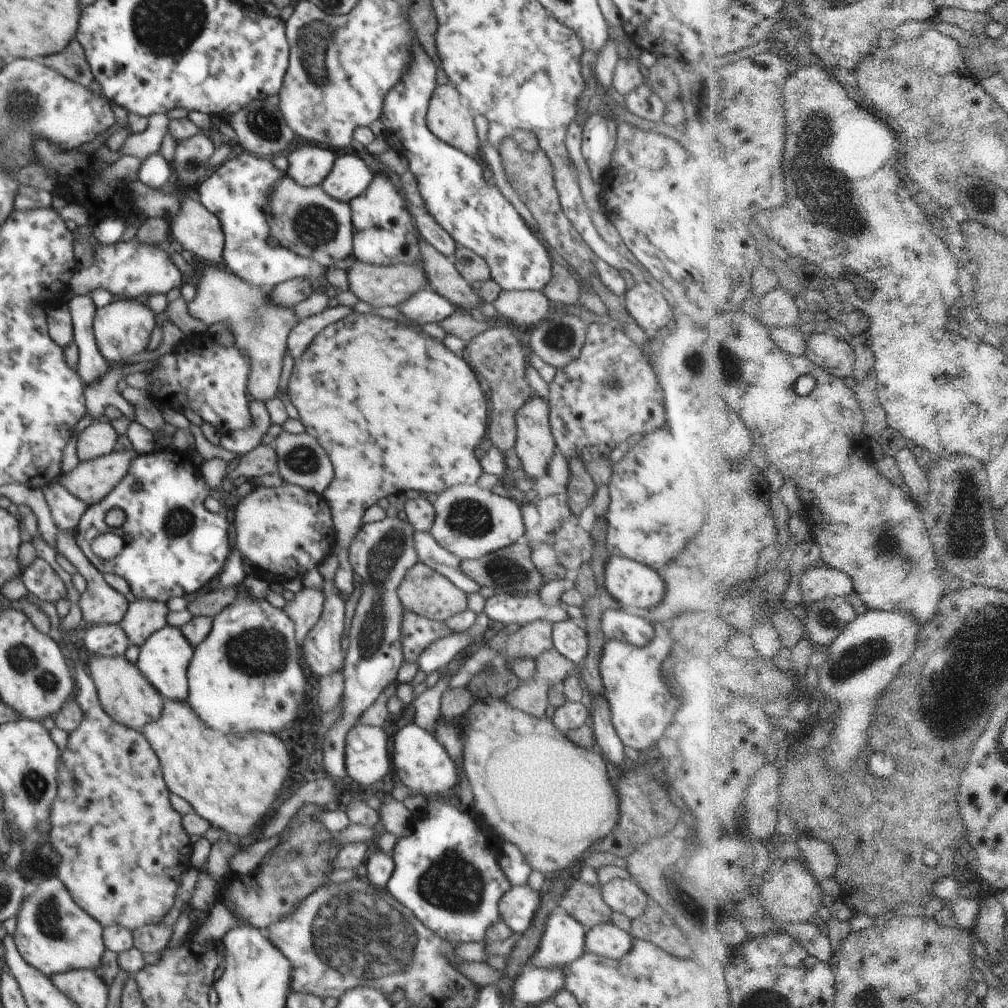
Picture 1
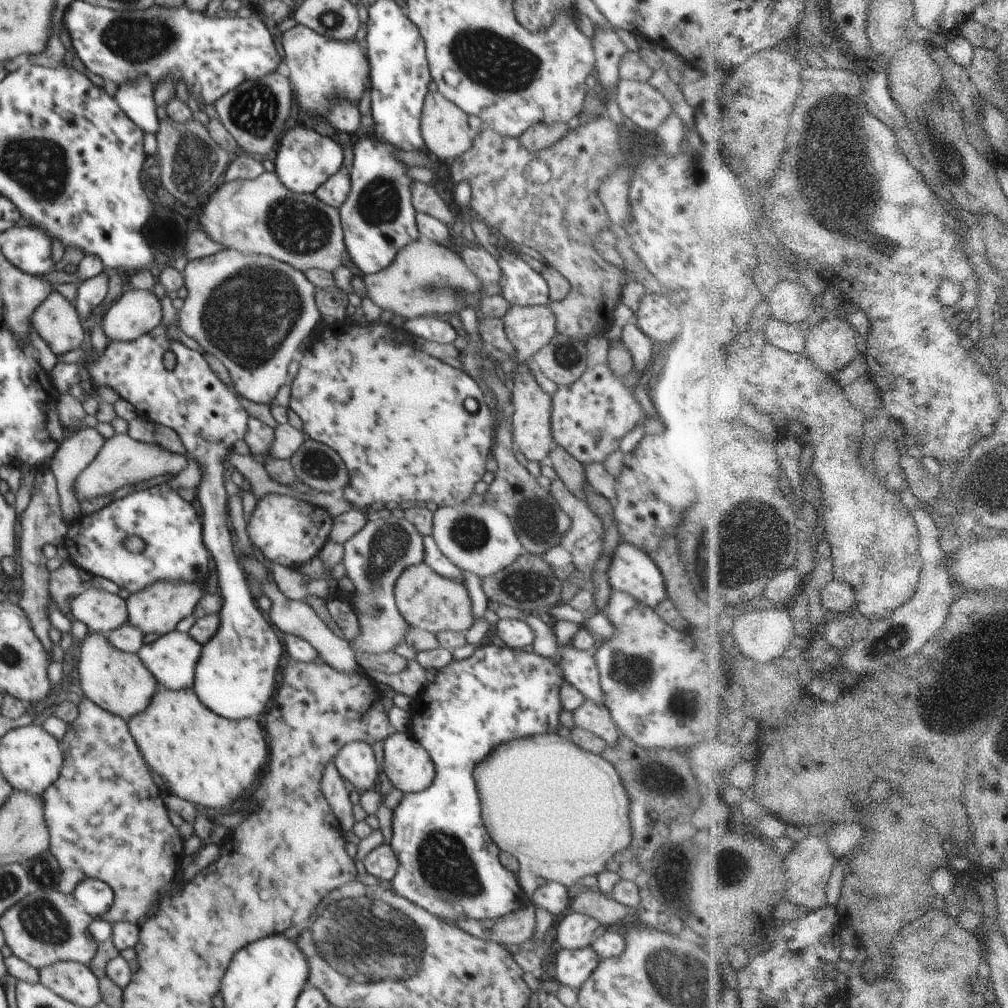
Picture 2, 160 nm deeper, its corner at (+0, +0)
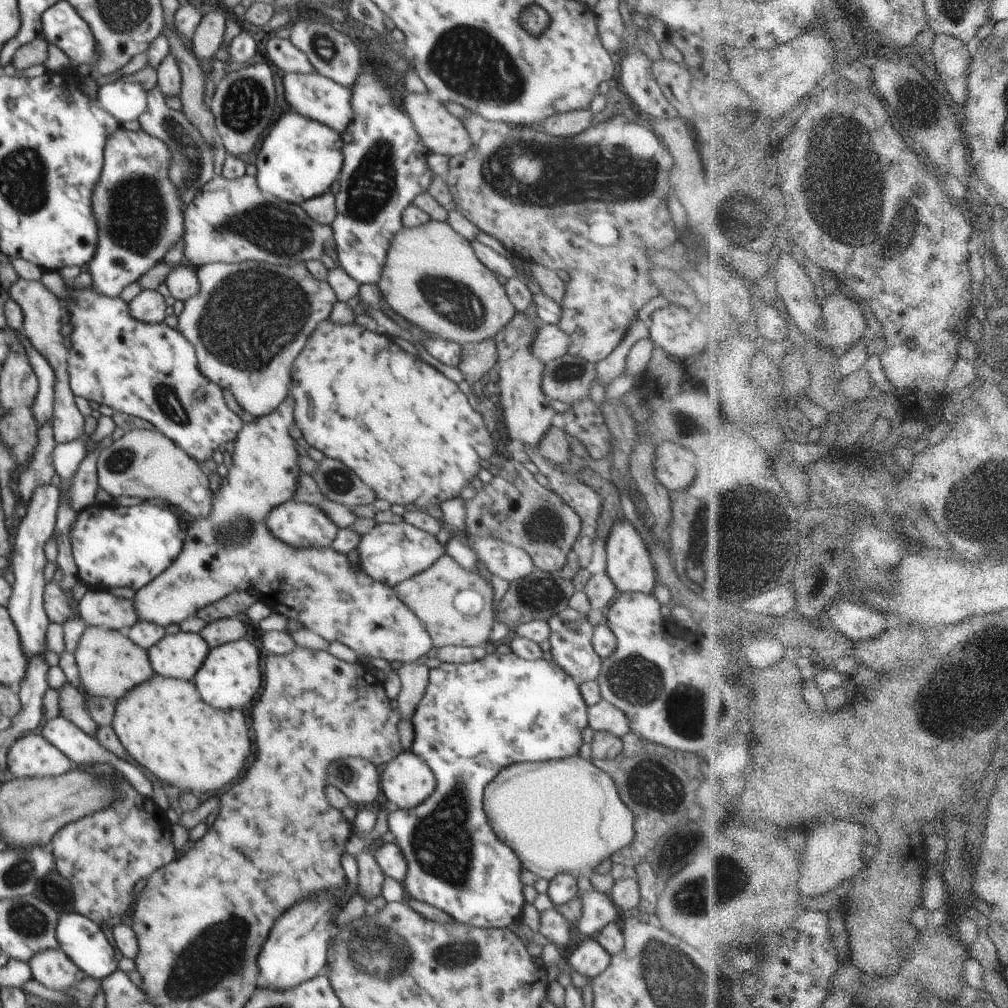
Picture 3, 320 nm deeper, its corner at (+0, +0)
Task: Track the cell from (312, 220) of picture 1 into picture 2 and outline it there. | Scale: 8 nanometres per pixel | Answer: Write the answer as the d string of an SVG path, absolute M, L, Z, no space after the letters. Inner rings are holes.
M264 171L262 175L253 179L240 179L234 182L222 183L207 199L203 206L198 211L198 226L197 229L204 231L204 234L222 244L224 249L203 257L190 261L185 271L182 273L182 278L185 281L188 295L184 299L183 306L177 311L179 316L179 328L183 334L190 336L192 340L196 340L198 346L204 350L206 354L214 354L226 366L234 383L235 390L244 398L252 400L252 402L270 404L274 400L278 389L284 386L287 381L288 365L290 364L293 354L300 346L304 338L308 337L314 328L318 327L321 322L321 314L319 313L315 294L317 293L314 284L304 275L306 270L310 268L320 268L320 270L334 270L342 262L342 256L347 250L344 240L344 230L341 225L339 209L332 208L324 204L315 193L312 194L296 194L288 190L278 175L272 171Z

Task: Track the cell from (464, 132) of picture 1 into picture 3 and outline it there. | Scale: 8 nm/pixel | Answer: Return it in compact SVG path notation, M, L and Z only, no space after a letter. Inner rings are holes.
M413 93L405 100L407 113L411 116L414 128L420 140L426 145L430 153L444 154L444 156L463 155L472 146L470 133L463 122L446 110L442 101L427 93Z

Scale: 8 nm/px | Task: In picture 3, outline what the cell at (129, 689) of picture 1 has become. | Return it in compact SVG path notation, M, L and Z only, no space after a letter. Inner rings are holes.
M86 626L78 641L75 650L75 661L79 670L82 691L87 697L106 696L112 700L114 704L117 700L129 693L131 688L137 687L151 678L154 673L147 650L138 646L130 637L126 636L126 632L103 629L102 627Z

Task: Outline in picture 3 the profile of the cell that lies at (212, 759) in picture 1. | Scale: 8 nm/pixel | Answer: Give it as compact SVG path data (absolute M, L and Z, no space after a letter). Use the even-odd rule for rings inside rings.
M154 672L150 679L131 688L121 700L117 700L111 726L130 759L150 770L158 780L196 794L218 792L244 774L244 764L252 752L252 740L248 736L248 726L244 724L246 716L240 710L224 712L202 702L193 679L165 677Z

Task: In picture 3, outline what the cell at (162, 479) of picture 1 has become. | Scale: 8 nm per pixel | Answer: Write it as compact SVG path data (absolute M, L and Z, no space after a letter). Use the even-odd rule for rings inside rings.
M94 504L76 515L69 534L72 554L77 564L78 580L89 590L132 588L140 590L162 574L182 550L180 520L166 505L111 506Z

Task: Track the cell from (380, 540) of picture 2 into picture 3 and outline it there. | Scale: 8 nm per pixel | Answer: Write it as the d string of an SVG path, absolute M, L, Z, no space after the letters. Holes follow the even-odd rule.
M406 521L377 524L370 533L362 536L357 549L360 553L360 566L374 580L393 588L399 582L424 572L446 554L445 546L440 544L436 536L424 532Z

